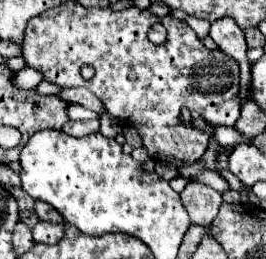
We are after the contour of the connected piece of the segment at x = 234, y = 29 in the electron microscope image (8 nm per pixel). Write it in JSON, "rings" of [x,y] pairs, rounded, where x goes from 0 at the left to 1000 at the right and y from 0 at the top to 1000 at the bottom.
{"rings":[[[823,69],[793,93],[793,147],[801,162],[838,193],[853,201],[861,216],[876,216],[914,286],[906,286],[906,402],[921,402],[921,363],[929,363],[929,317],[936,317],[936,232],[921,216],[929,201],[929,170],[921,170],[921,147],[914,147],[914,116],[883,93],[883,77],[868,69]]]}

